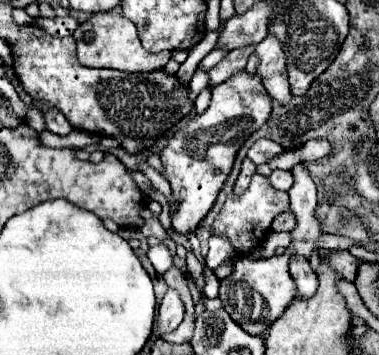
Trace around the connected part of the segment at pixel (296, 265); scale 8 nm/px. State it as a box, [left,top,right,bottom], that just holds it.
[289,260,317,298]

